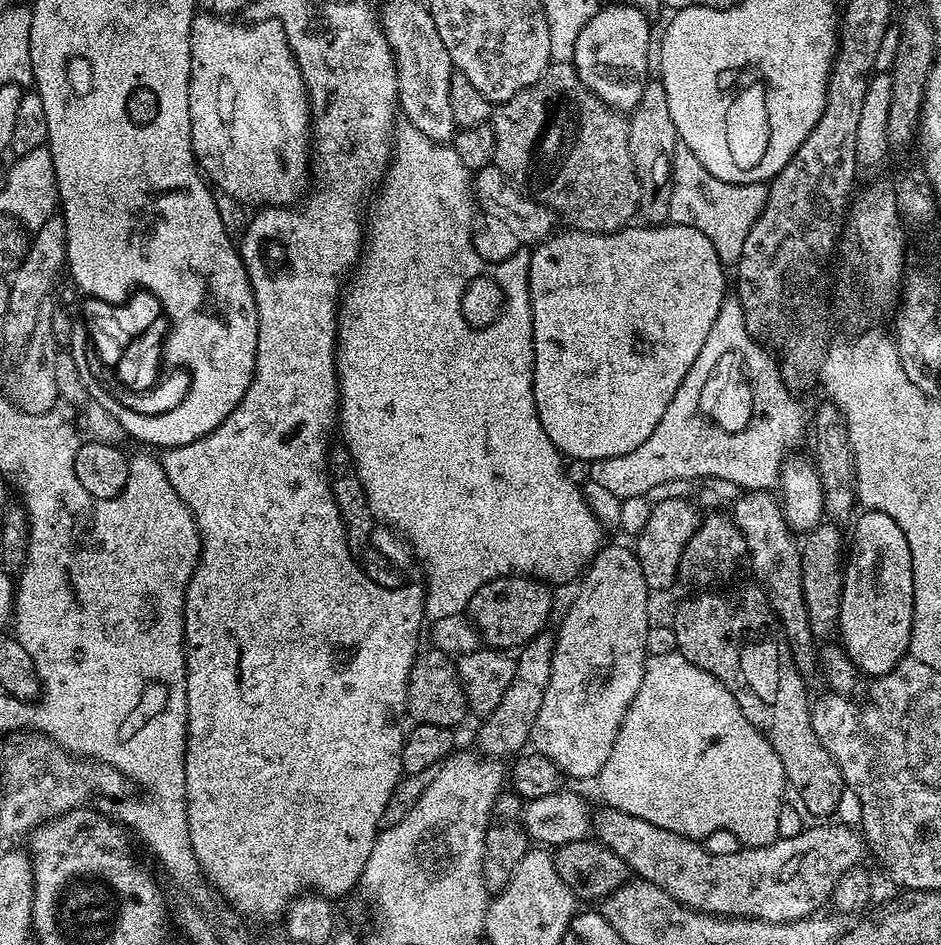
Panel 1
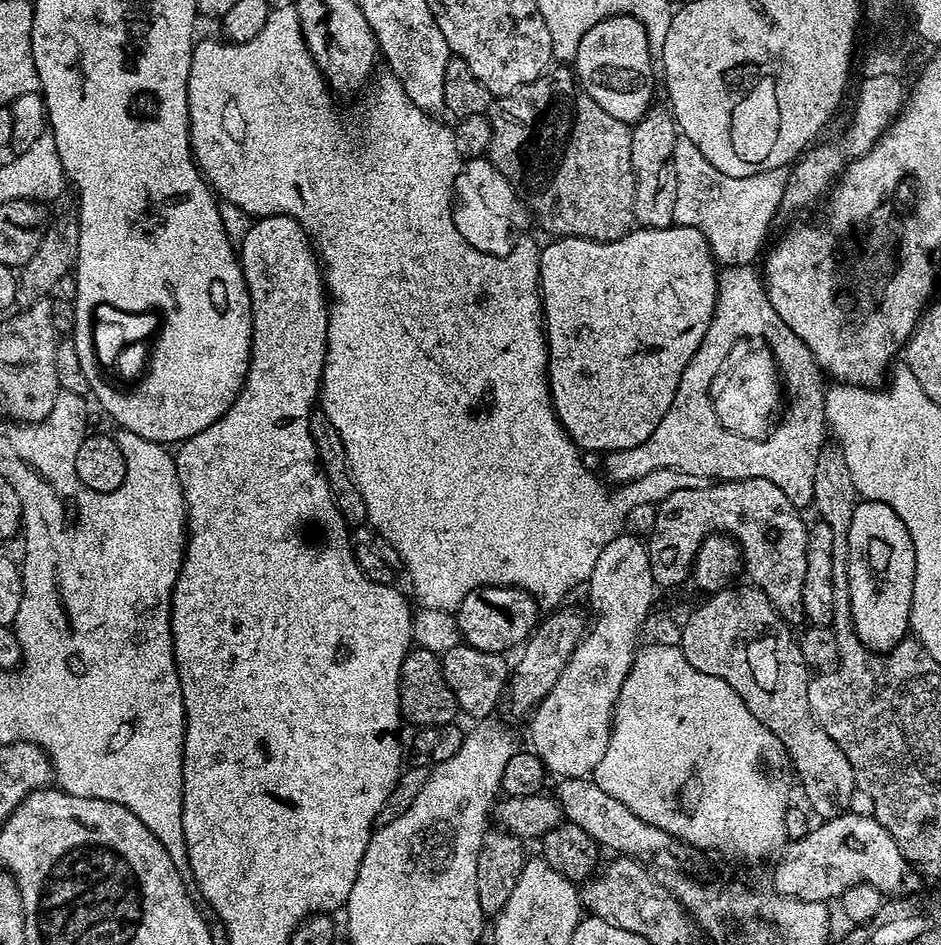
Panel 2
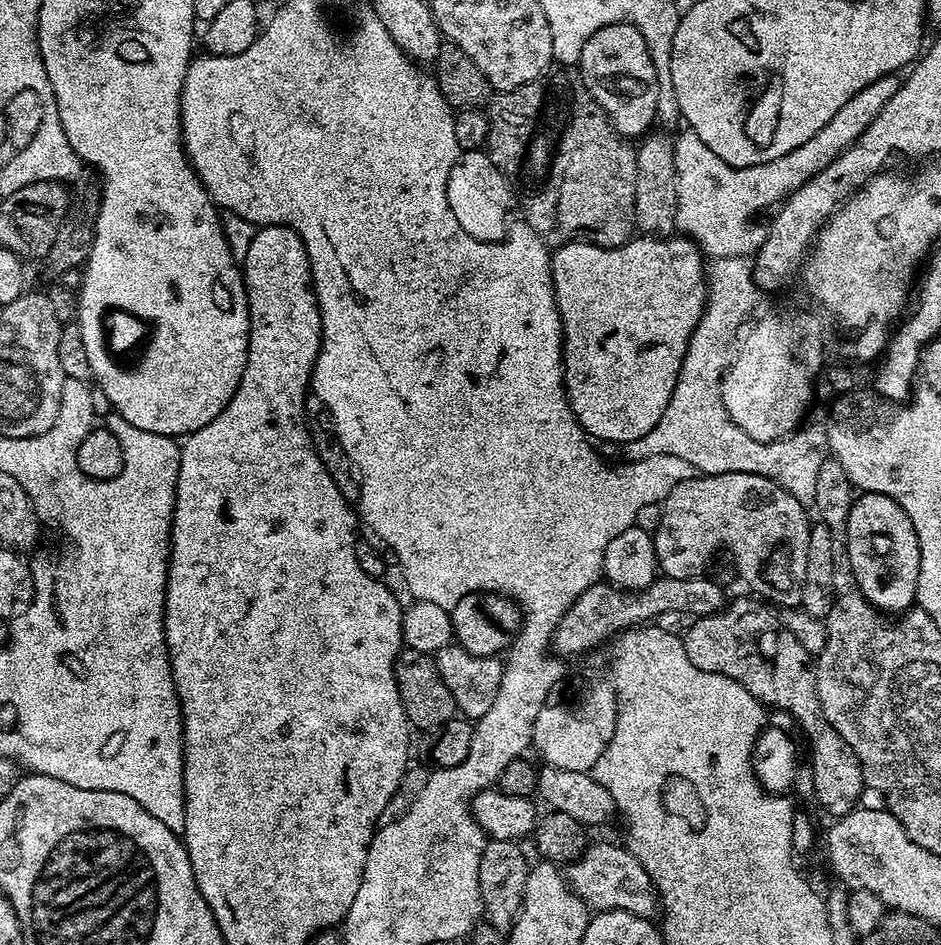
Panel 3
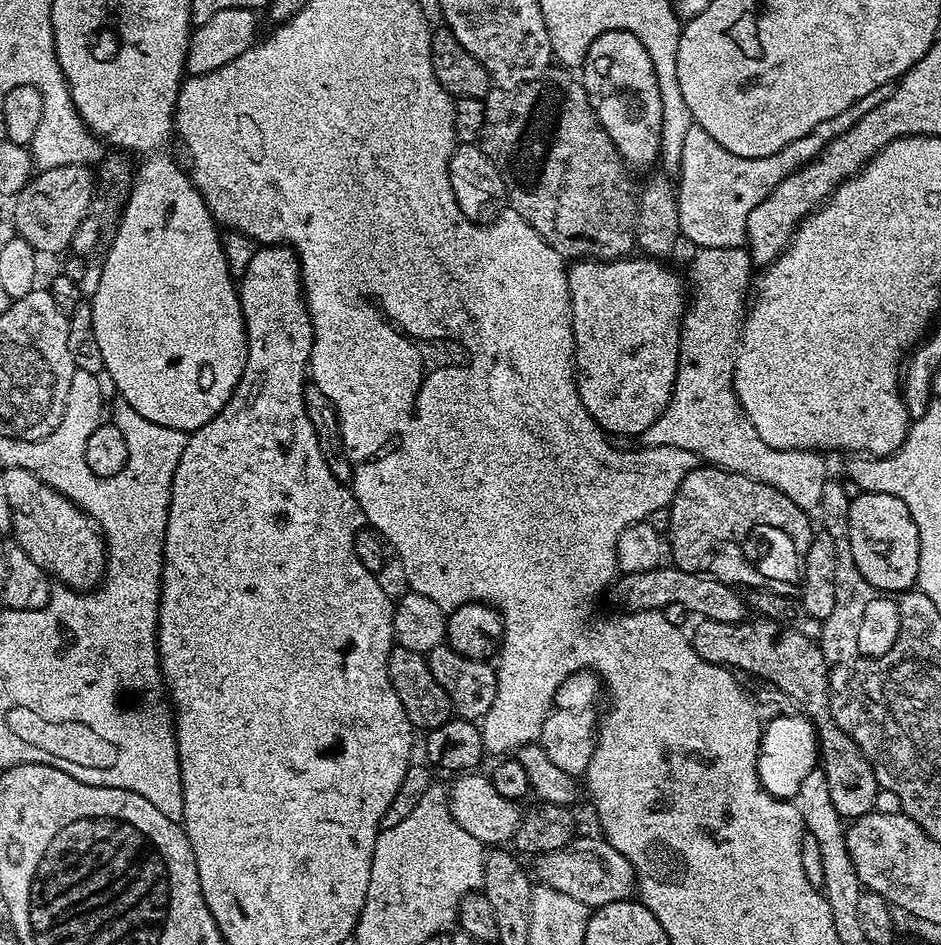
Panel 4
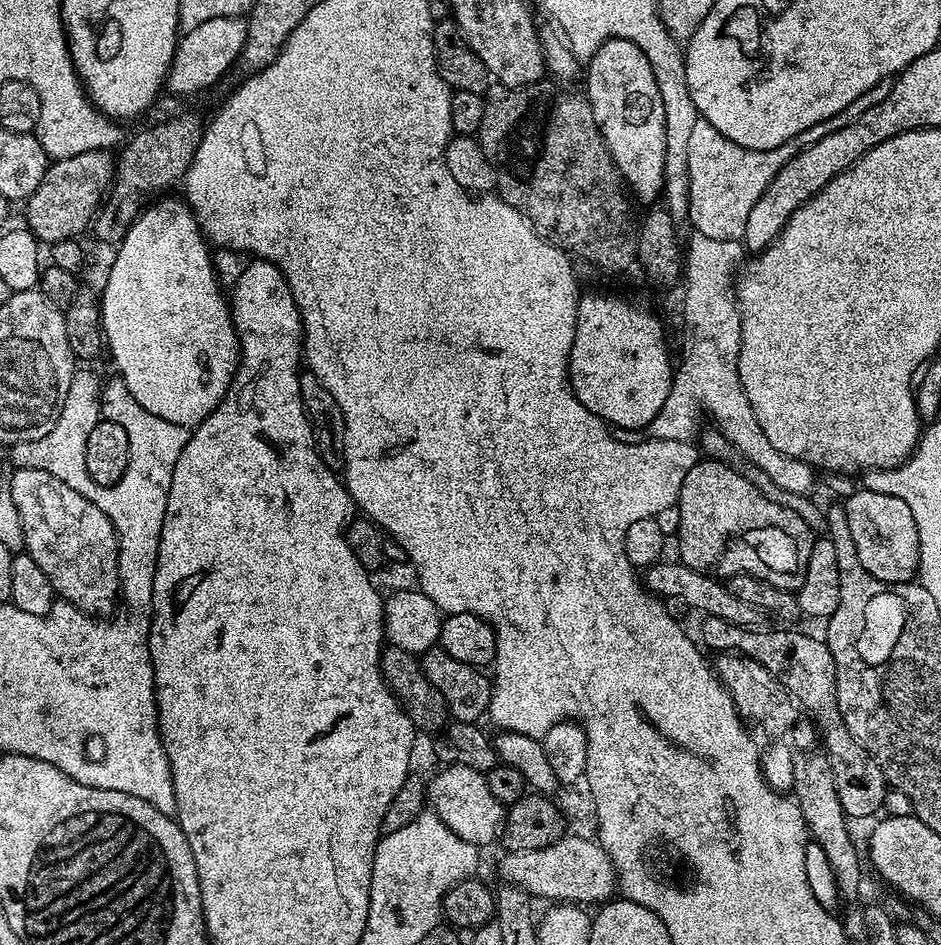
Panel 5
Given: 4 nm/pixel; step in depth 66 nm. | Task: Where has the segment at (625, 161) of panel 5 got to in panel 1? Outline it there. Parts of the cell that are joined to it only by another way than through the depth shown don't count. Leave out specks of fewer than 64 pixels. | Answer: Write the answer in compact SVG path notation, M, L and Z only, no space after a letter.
M630 2L624 4L605 3L582 26L582 34L578 34L578 42L574 42L574 58L571 64L576 67L581 82L591 90L602 102L617 110L631 110L638 106L638 98L642 98L642 90L648 85L648 47L653 47L652 28L648 25L649 13L636 8Z

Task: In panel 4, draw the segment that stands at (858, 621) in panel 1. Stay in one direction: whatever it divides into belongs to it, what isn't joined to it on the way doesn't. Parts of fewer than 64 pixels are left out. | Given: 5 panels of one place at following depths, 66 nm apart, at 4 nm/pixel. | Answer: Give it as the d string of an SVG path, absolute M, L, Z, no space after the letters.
M860 492L853 495L848 541L854 566L862 574L869 589L880 594L903 594L917 587L920 557L918 526L914 526L914 518L902 498L885 492Z

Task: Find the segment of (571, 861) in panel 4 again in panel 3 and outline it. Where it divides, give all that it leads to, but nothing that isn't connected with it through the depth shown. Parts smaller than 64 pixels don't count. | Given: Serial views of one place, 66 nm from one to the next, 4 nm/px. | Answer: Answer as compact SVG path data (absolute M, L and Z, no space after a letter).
M589 843L575 862L567 865L566 879L576 897L596 912L622 910L635 916L655 917L658 912L658 888L652 875L627 847L616 844Z

